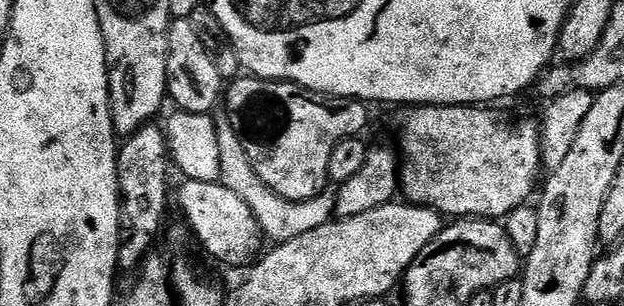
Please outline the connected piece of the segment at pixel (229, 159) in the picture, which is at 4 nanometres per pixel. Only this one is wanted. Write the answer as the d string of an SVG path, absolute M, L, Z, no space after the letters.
M218 112L215 116L215 126L217 127L217 144L220 148L220 175L219 181L234 191L249 205L255 219L262 231L262 234L272 240L274 244L283 244L295 239L300 235L305 235L308 231L316 230L327 221L332 220L335 212L335 189L328 187L323 189L318 196L309 200L291 201L281 199L271 189L265 187L260 181L260 177L253 171L252 164L249 163L248 153L241 146L241 139L233 130L233 125L229 123L226 112Z

